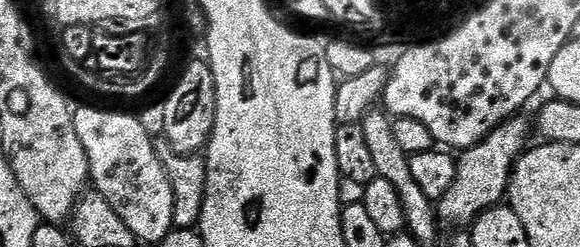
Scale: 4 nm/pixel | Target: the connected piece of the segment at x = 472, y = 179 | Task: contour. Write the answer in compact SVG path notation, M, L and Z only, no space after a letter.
M522 116L510 118L497 126L485 140L477 142L469 150L461 151L457 159L458 171L456 180L452 180L452 188L443 198L437 199L436 213L443 223L466 222L473 223L485 210L499 205L507 197L510 189L510 173L514 164L527 149L526 137L532 134L532 126L522 119Z

